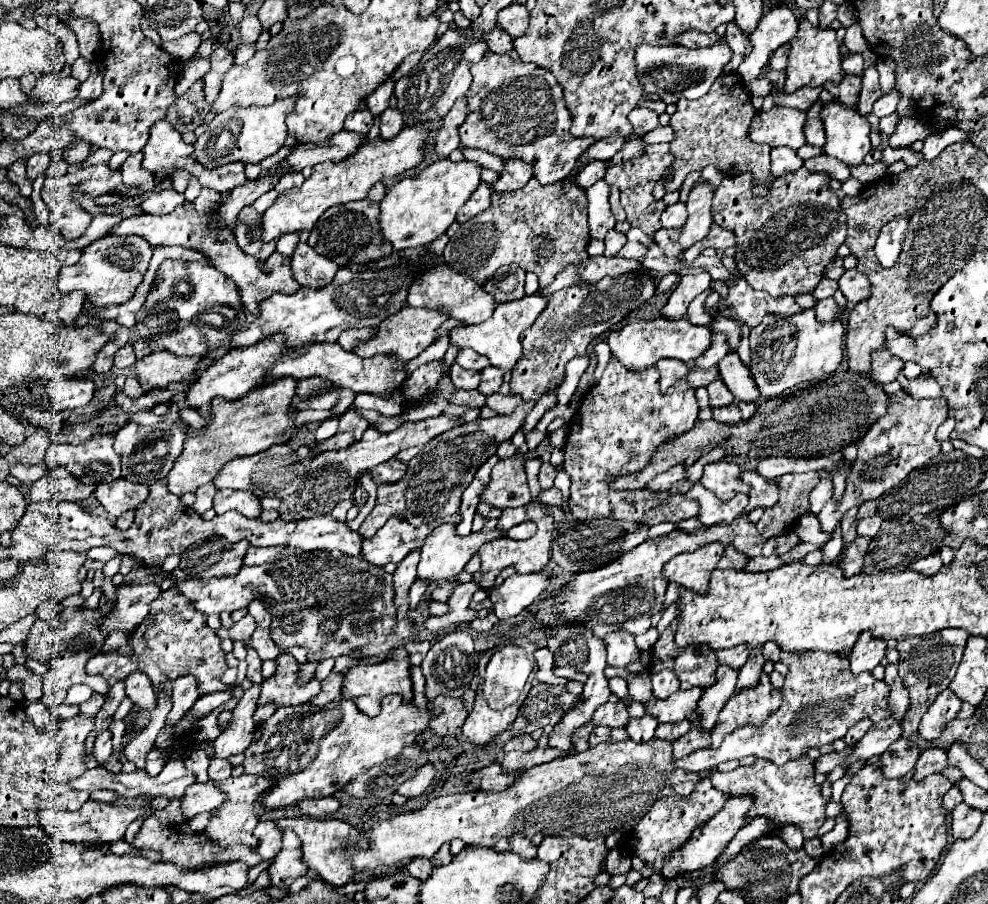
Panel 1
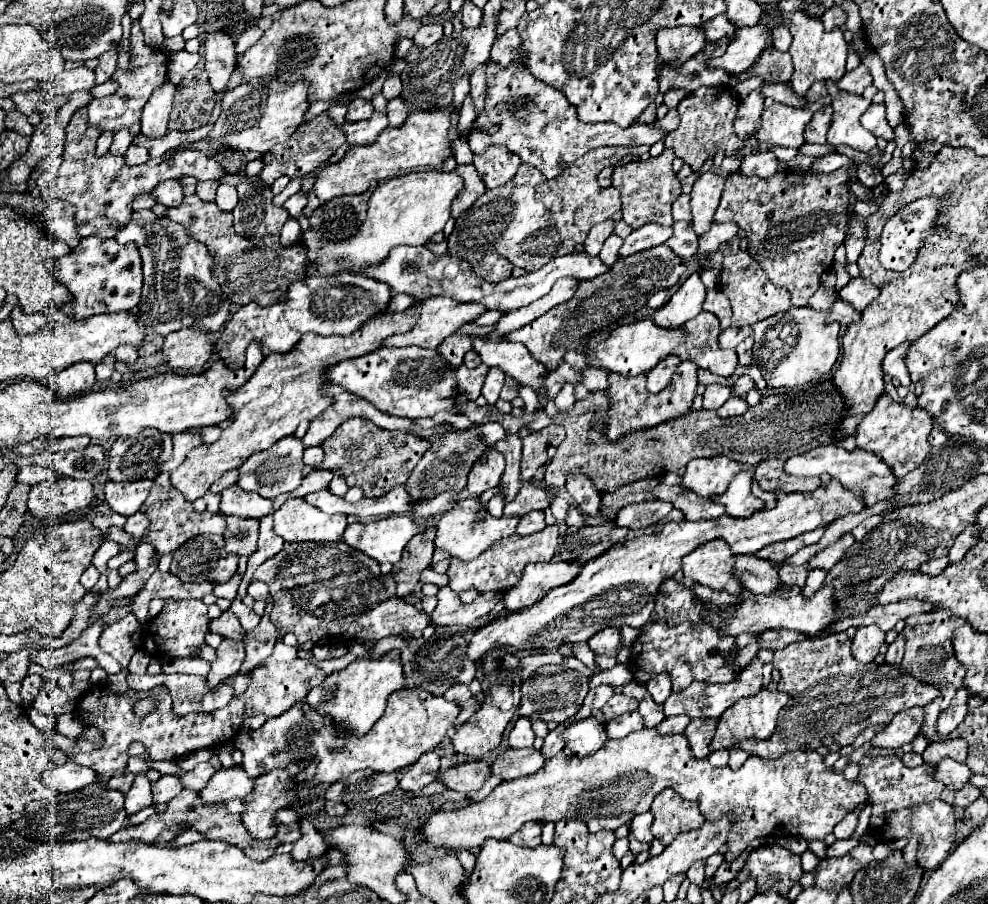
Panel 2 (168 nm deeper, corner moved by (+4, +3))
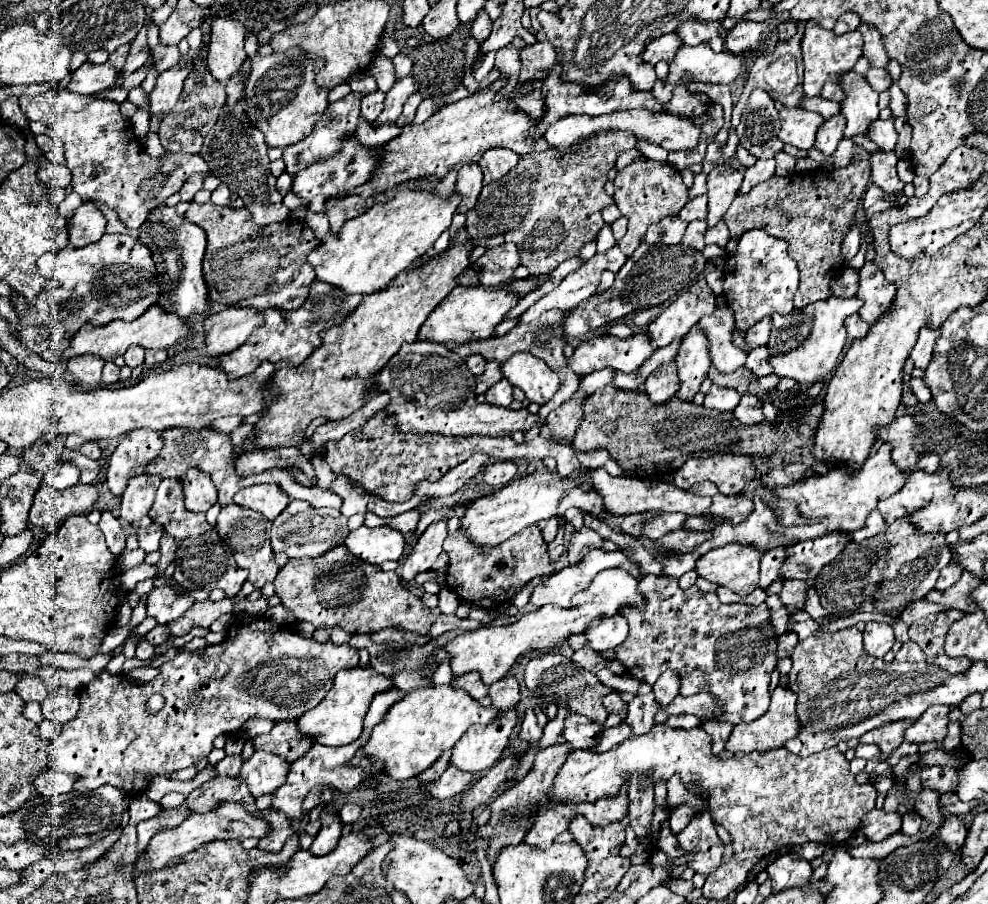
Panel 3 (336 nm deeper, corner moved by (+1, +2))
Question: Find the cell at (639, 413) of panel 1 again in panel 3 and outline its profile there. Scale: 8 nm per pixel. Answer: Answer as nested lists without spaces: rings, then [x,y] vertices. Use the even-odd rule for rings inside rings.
[[[697,325],[681,341],[677,357],[675,357],[677,369],[679,369],[679,379],[681,379],[681,389],[679,389],[677,397],[691,401],[695,397],[695,393],[699,391],[699,387],[711,367],[711,357],[709,357],[707,345],[709,345],[707,337]]]

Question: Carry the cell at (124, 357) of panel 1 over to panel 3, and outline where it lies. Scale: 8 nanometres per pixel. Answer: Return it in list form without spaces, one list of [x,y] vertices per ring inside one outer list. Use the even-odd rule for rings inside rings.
[[[133,345],[133,347],[129,347],[129,349],[127,349],[127,353],[125,353],[123,357],[125,357],[125,363],[133,369],[133,367],[137,367],[137,365],[143,365],[143,359],[145,359],[145,349],[143,349],[143,347]]]

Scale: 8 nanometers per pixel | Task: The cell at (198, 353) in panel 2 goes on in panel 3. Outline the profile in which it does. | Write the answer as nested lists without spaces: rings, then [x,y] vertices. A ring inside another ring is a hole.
[[[227,307],[205,319],[207,329],[207,353],[225,355],[245,343],[251,331],[265,323],[259,309],[253,307]]]

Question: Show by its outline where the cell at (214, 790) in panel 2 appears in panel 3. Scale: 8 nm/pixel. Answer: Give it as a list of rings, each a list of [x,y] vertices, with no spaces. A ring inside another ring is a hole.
[[[257,751],[251,759],[243,763],[239,777],[243,777],[243,781],[249,785],[253,797],[261,797],[277,791],[287,781],[289,771],[291,763],[281,755]]]

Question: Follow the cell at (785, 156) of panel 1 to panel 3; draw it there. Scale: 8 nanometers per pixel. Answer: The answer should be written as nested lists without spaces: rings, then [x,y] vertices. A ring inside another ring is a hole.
[[[765,159],[765,161],[757,161],[753,167],[747,167],[745,171],[745,179],[741,185],[743,193],[749,193],[757,183],[767,181],[775,175],[775,159]]]

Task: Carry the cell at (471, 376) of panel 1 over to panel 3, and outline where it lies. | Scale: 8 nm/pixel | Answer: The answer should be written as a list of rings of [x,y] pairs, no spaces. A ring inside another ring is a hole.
[[[489,361],[487,367],[485,367],[485,373],[481,377],[477,377],[477,393],[485,393],[491,385],[495,385],[497,381],[503,379],[503,373],[501,373],[501,363],[497,361]]]

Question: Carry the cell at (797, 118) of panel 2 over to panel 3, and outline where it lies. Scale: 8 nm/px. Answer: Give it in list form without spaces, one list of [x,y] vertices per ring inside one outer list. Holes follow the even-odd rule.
[[[783,107],[779,111],[781,115],[781,131],[779,139],[783,143],[791,143],[797,149],[811,149],[815,143],[817,129],[825,121],[819,113],[811,113],[805,109],[787,109]]]

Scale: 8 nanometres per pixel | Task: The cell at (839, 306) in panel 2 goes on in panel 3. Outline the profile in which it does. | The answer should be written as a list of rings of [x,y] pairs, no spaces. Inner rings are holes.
[[[857,313],[851,315],[851,317],[847,317],[847,333],[849,333],[849,339],[851,341],[865,337],[869,329],[871,329],[871,325],[867,325]]]

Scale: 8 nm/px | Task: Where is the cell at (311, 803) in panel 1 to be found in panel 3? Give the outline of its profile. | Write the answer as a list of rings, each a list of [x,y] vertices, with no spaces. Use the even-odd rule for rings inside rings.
[[[347,803],[347,805],[341,807],[339,813],[341,813],[341,821],[343,821],[343,823],[353,825],[353,823],[359,819],[359,815],[361,815],[361,807],[359,807],[357,803]]]

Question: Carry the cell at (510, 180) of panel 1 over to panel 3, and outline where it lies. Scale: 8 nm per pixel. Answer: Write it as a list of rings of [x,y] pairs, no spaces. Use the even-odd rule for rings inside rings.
[[[505,149],[485,151],[485,155],[479,161],[479,167],[483,169],[483,185],[489,185],[495,179],[507,175],[507,171],[511,171],[517,165],[517,159],[519,155],[513,151],[505,151]]]

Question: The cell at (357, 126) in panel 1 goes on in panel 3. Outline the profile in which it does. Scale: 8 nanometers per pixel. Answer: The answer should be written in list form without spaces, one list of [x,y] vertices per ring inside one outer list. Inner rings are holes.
[[[375,91],[375,93],[365,95],[363,101],[361,101],[361,115],[371,123],[377,121],[379,113],[383,111],[383,101],[385,101],[385,93],[383,91]]]

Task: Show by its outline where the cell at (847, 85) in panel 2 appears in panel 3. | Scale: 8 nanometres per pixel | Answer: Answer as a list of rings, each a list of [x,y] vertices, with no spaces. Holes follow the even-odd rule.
[[[871,67],[869,71],[867,71],[867,81],[869,81],[869,85],[875,89],[875,91],[887,91],[889,87],[891,87],[891,83],[893,83],[893,79],[891,79],[891,75],[887,73],[887,69],[877,69],[877,67]]]

